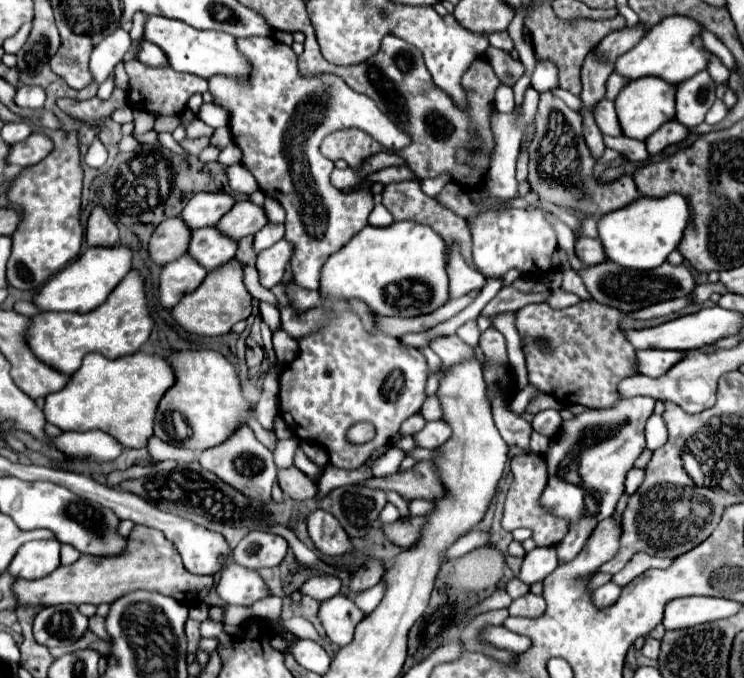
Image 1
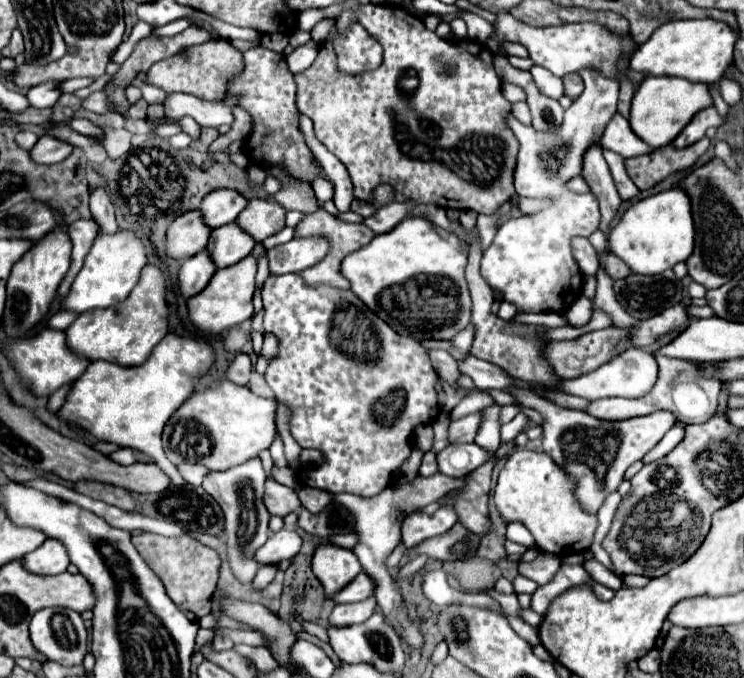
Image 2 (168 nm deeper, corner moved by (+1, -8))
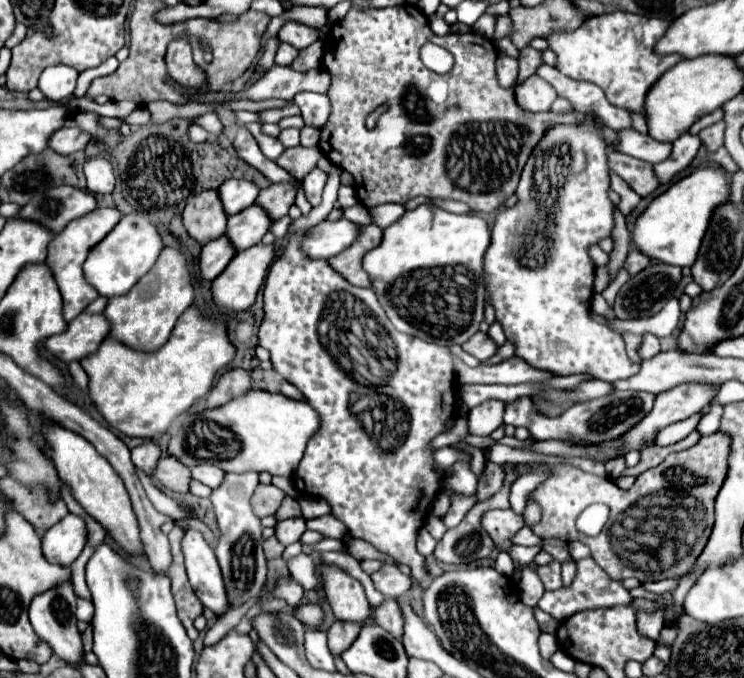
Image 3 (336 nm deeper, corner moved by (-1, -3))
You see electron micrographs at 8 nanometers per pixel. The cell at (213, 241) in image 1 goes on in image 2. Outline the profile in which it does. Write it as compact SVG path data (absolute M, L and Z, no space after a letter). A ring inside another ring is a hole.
M231 221L223 227L213 229L207 253L215 261L217 269L223 269L239 263L243 257L247 257L253 251L253 247L255 239L245 229L241 229L237 221Z

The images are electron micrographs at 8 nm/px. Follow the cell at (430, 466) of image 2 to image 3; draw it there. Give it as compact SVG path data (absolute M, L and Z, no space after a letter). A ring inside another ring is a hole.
M439 448L433 452L433 460L435 460L435 466L445 472L453 462L457 462L461 458L461 452L459 448Z

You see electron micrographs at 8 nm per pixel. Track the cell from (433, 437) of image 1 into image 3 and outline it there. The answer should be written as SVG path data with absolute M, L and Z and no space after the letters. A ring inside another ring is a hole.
M487 400L473 410L469 410L467 426L469 434L489 436L501 422L503 422L503 402L501 400Z

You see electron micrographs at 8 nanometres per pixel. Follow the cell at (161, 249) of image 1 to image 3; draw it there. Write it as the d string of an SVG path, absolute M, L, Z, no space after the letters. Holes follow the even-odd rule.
M207 190L189 198L183 212L183 226L193 240L205 244L225 234L227 214L215 190Z

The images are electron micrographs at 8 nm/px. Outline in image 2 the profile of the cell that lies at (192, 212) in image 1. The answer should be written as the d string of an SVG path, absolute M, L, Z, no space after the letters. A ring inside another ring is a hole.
M215 189L203 199L201 211L203 211L205 223L211 229L215 229L215 227L235 221L237 215L245 209L245 205L247 205L247 199L239 191Z

